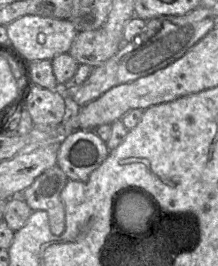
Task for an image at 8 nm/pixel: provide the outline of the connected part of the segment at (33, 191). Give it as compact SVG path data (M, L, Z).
M55 165L38 176L21 193L21 197L32 211L48 210L60 199L61 192L67 182L66 174L58 165Z

